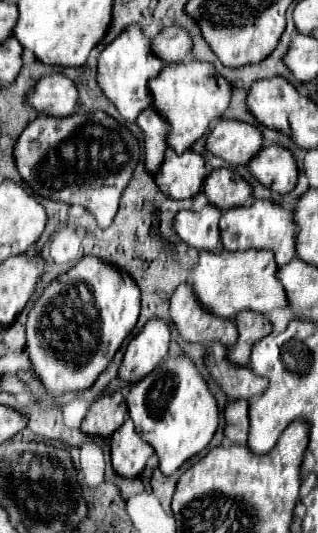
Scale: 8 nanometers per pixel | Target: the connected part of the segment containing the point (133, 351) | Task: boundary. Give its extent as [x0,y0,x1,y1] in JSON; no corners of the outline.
[119,317,171,383]

